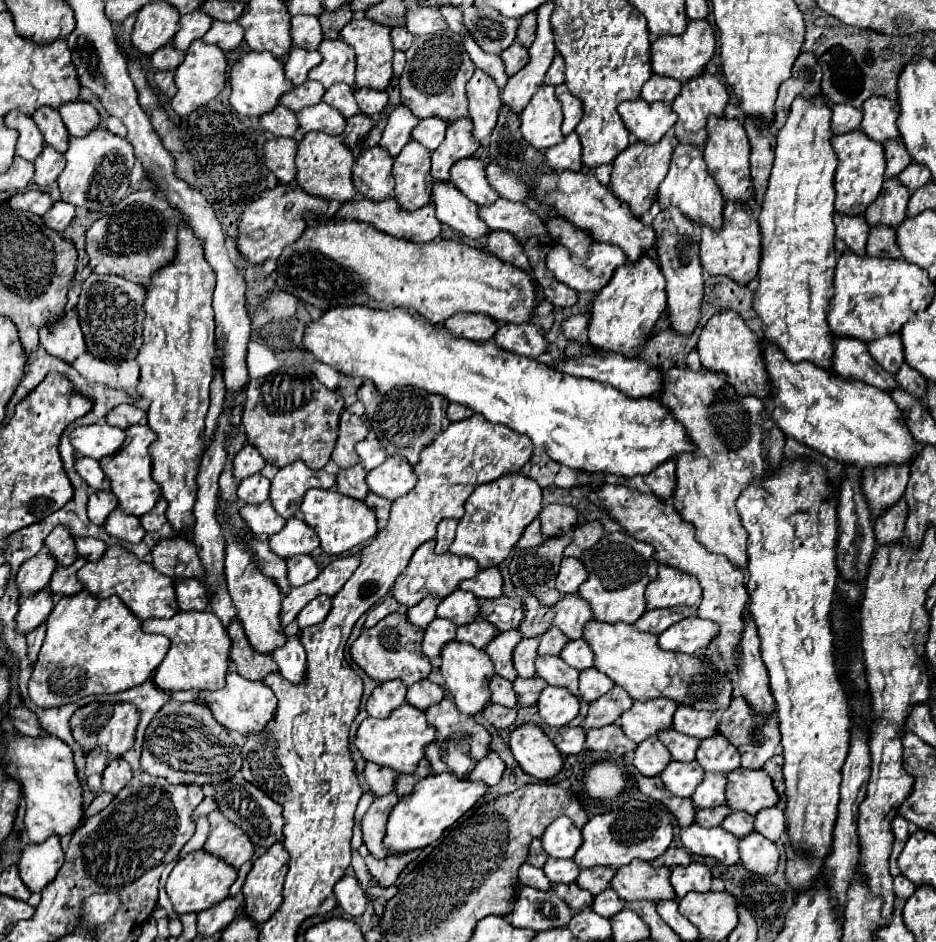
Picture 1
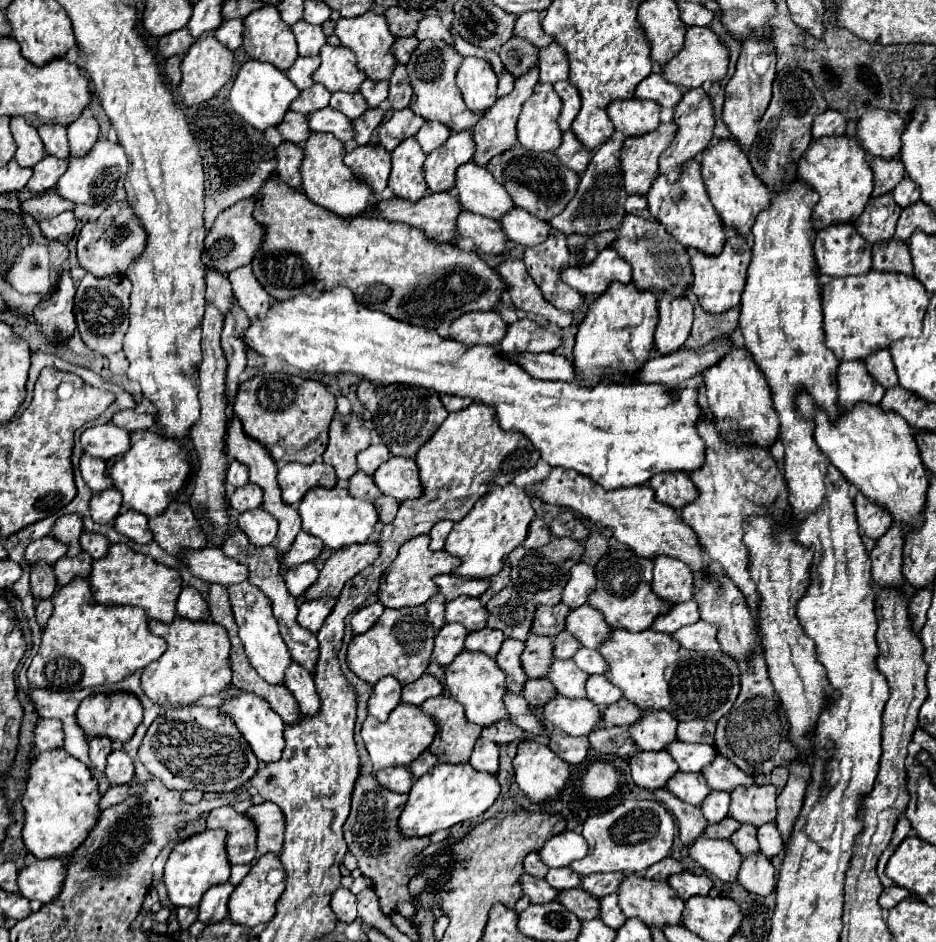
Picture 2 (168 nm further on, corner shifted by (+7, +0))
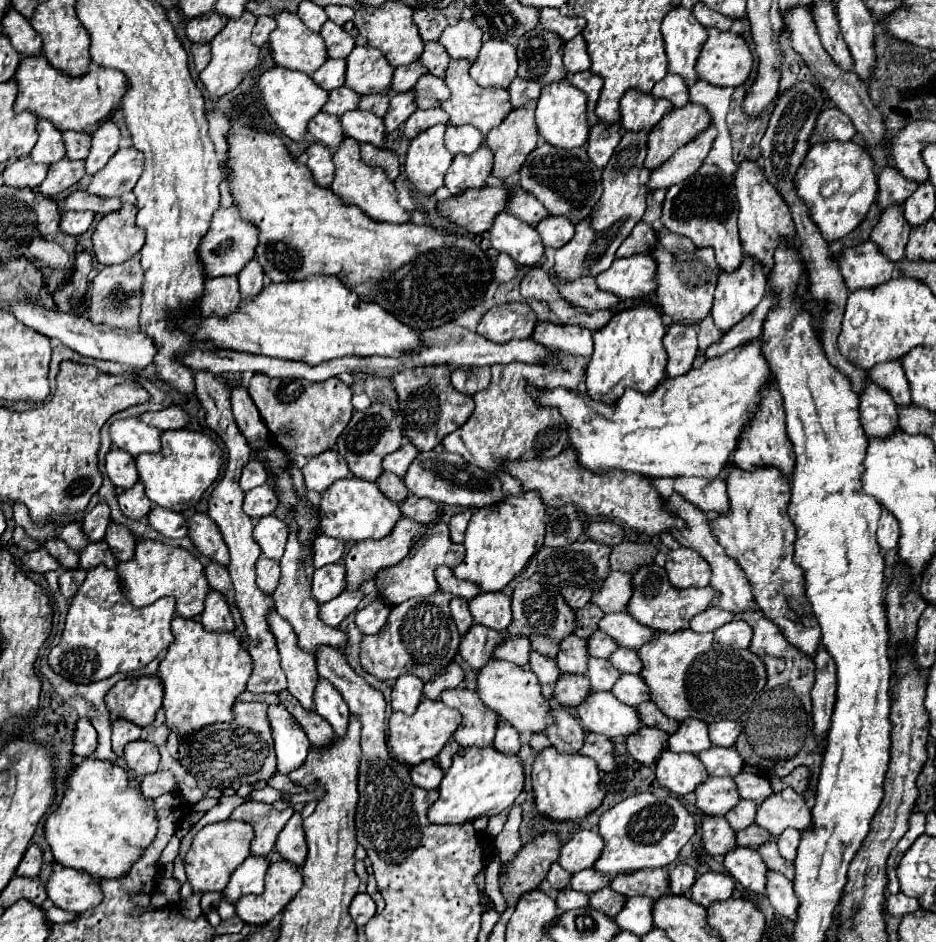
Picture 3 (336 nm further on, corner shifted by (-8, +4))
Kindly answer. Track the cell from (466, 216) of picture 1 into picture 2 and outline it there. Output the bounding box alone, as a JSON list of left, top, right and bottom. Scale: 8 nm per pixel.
[456,209,506,255]

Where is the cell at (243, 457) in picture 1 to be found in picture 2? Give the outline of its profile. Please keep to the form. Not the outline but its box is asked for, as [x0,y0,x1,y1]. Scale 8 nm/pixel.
[226,461,248,489]

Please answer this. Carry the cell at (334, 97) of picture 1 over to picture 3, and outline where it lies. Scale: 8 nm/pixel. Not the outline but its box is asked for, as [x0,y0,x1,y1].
[359,95,389,117]

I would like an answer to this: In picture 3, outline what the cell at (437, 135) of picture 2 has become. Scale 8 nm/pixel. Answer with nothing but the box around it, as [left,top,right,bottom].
[445,125,483,155]

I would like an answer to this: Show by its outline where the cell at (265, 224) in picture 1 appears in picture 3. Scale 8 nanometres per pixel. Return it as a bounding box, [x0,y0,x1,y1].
[199,207,259,277]

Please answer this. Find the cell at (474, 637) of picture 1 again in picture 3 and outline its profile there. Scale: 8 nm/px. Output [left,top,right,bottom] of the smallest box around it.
[495,637,531,667]

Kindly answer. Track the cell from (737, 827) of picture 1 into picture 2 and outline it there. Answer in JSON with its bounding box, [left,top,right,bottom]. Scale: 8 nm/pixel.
[730,825,758,855]

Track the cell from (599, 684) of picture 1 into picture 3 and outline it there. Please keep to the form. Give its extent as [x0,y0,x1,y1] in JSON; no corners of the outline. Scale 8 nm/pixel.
[611,675,651,707]

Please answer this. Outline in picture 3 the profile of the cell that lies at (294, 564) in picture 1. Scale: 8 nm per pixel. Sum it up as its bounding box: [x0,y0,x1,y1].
[313,563,347,603]

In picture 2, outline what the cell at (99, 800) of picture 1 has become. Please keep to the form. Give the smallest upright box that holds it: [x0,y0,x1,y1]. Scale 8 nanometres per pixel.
[98,785,140,811]

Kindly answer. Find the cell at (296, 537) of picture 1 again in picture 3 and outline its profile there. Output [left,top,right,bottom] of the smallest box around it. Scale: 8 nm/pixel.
[313,535,345,569]

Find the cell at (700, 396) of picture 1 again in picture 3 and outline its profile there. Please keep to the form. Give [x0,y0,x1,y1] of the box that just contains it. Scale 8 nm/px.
[675,467,821,657]

